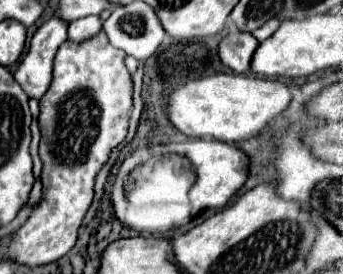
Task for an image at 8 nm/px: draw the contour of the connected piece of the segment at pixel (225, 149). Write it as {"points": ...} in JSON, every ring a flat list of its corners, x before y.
{"points":[[187,140,183,144,167,144,159,146,159,156,185,156,193,168,195,168,195,182,189,190,189,204,191,204,191,214,197,216,201,210,207,208,223,208,229,198,245,184,249,176,249,158,247,154,227,142,221,140]]}

